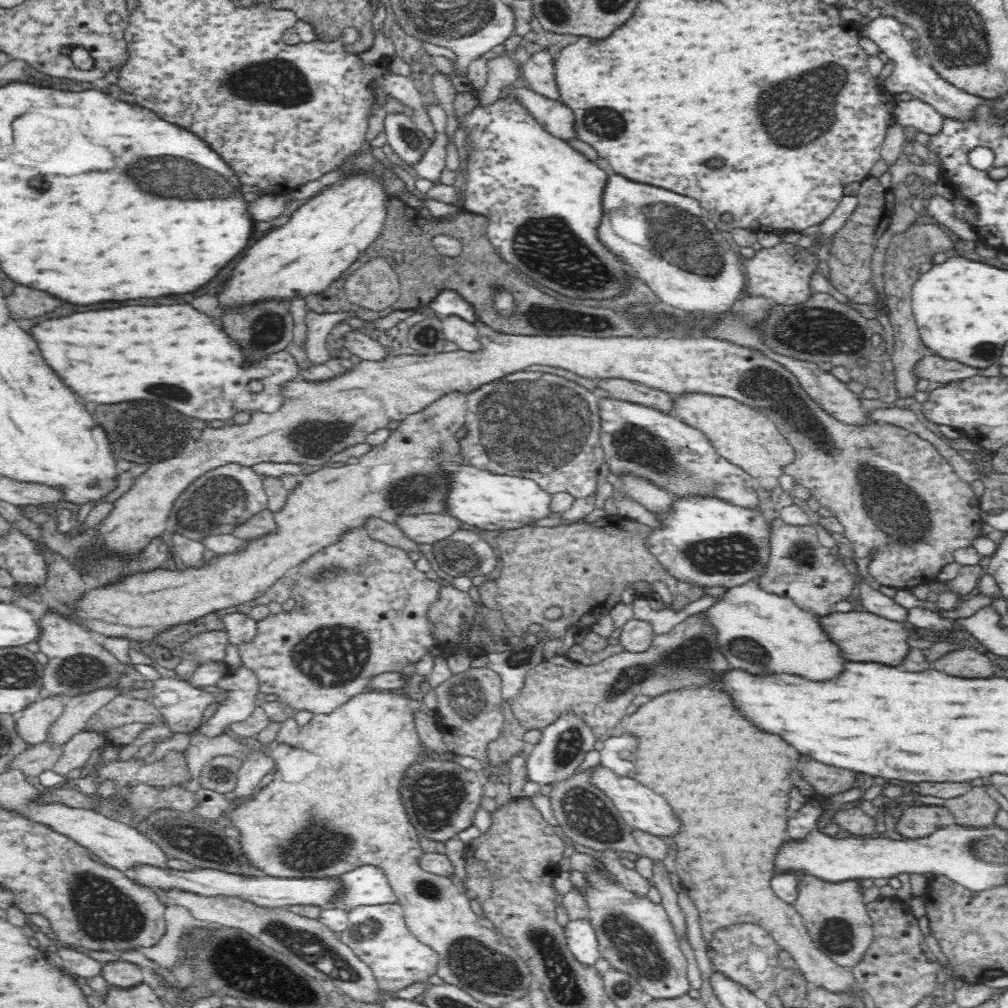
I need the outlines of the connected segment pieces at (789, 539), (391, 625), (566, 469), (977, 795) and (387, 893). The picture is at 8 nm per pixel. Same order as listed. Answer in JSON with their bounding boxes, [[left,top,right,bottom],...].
[[757,518,854,614],[237,527,441,716],[459,371,604,495],[946,786,1001,826],[329,866,397,911]]

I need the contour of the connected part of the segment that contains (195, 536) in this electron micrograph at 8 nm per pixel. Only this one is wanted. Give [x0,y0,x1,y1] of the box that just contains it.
[166,463,269,543]

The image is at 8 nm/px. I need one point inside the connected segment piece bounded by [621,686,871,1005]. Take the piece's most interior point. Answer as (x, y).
(718, 770)

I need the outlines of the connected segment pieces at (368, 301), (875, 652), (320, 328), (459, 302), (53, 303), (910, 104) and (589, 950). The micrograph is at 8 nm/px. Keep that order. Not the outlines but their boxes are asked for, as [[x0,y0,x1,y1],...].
[[344,255,399,312],[822,610,910,666],[304,310,338,364],[427,289,478,324],[6,286,60,322],[891,97,941,134],[563,920,600,966]]

